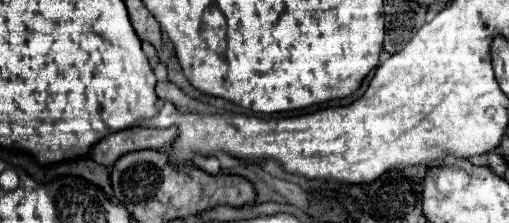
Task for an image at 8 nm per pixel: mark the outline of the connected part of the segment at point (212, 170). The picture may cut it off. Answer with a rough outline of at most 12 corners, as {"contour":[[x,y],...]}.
{"contour":[[199,156],[193,160],[197,168],[219,174],[221,170],[219,160]]}

